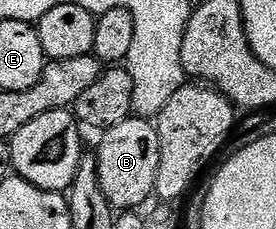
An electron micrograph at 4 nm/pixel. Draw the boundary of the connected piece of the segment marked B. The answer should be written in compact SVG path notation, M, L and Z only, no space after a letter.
M132 116L124 124L116 124L101 135L102 143L96 151L100 188L118 212L134 212L154 194L156 168L160 164L158 127L153 121Z

